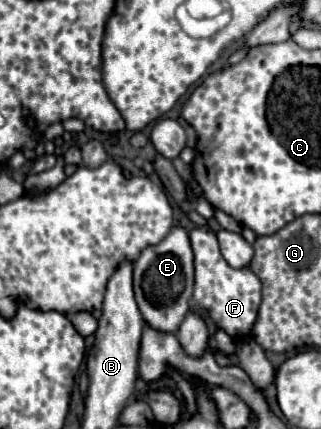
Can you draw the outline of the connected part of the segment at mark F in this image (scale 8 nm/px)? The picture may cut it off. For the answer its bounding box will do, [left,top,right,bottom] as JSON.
[189,227,261,340]

